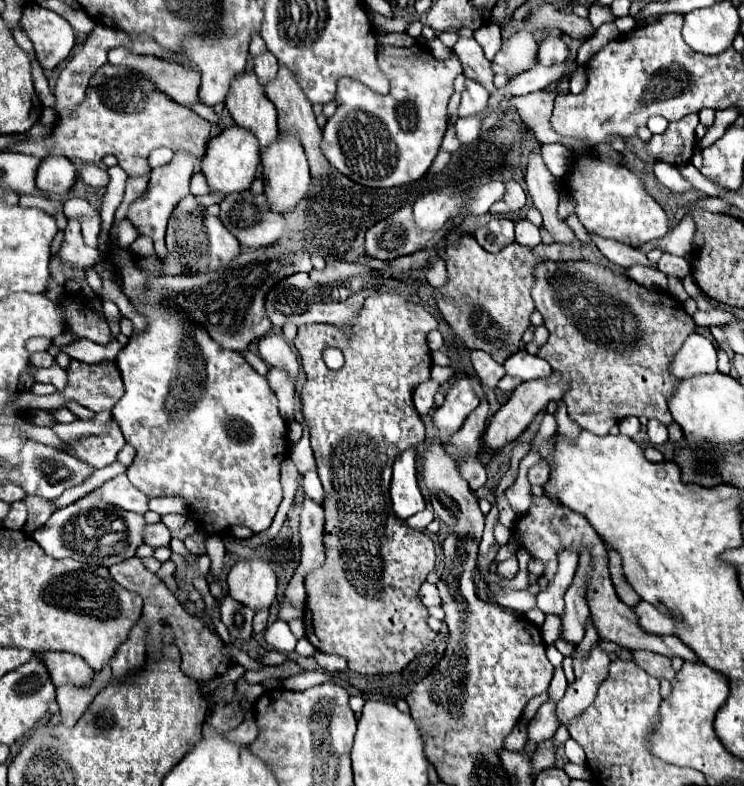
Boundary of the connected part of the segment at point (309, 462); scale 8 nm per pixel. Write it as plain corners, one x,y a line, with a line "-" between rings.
306,423
303,426
302,438
292,447
291,460
297,467
298,471
304,475
308,471
316,470
316,463
312,448
310,447
310,432

